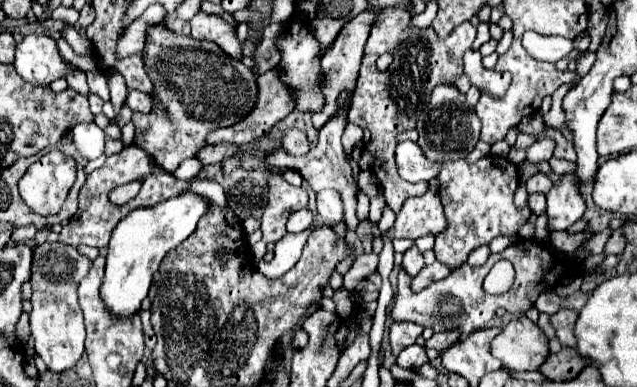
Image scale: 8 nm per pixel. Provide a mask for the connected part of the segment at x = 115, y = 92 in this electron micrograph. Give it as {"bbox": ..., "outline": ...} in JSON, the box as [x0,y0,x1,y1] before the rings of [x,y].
{"bbox":[108,71,126,111],"outline":[[[118,71],[108,73],[108,87],[110,87],[110,101],[118,111],[126,99],[126,83]]]}

